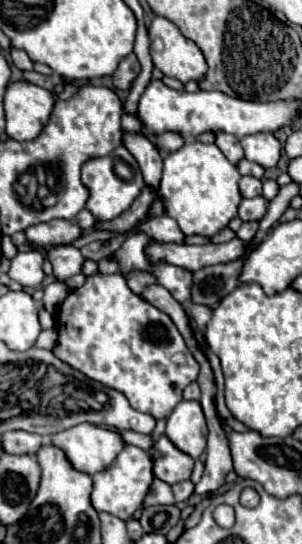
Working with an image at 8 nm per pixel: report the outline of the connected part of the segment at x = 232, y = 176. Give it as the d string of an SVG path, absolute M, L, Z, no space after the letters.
M191 140L191 142L185 142L183 148L179 148L177 152L165 158L163 176L159 182L159 200L163 202L165 214L179 224L185 236L197 234L197 236L209 238L213 234L219 234L223 228L227 228L227 224L237 216L237 208L241 202L241 192L237 186L239 178L241 174L237 166L231 164L215 144L201 144L201 142Z

